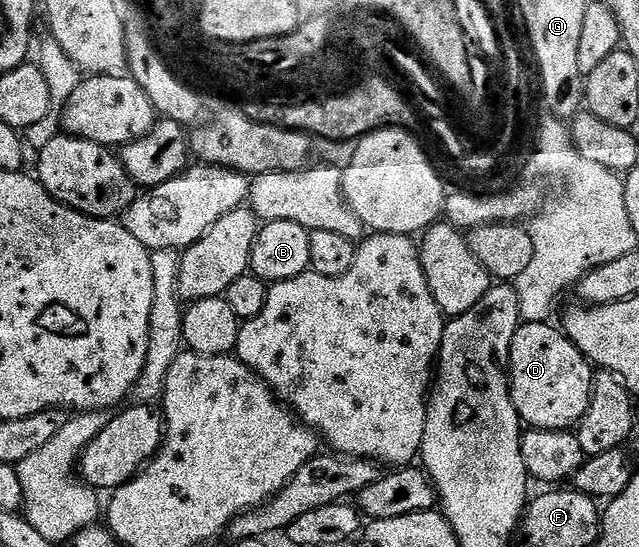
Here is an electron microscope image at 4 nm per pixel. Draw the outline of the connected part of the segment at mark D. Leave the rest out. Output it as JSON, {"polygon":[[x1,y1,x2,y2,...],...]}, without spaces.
{"polygon":[[522,323,512,337,508,374,510,396,518,410,518,418,527,428,536,431,569,431,578,422,590,404,594,388,594,372,589,359,576,349,561,330,545,323]]}

